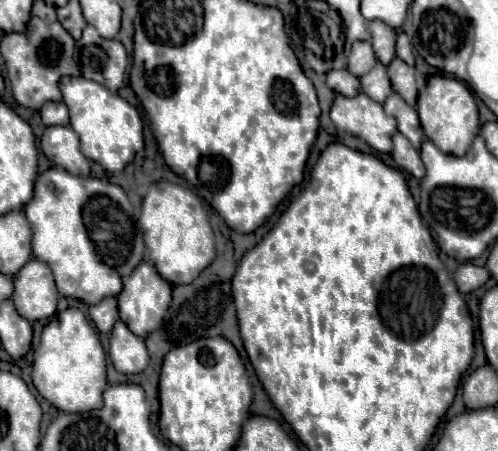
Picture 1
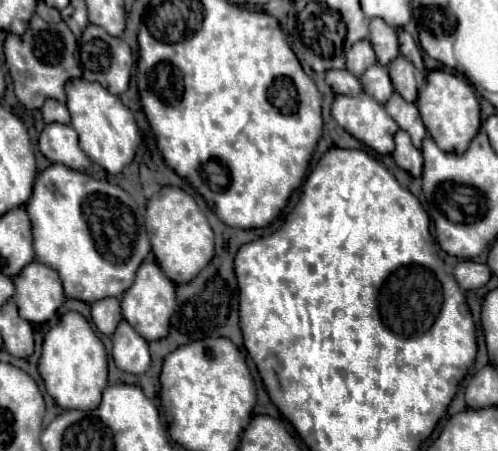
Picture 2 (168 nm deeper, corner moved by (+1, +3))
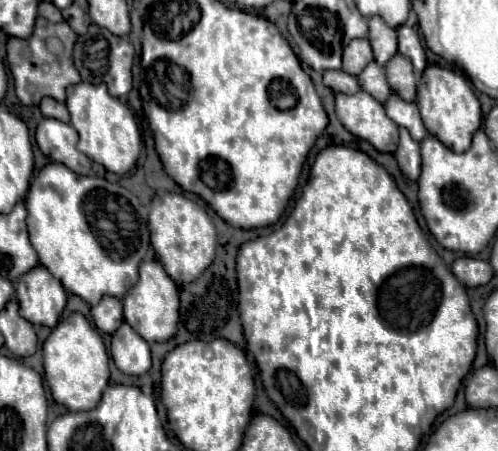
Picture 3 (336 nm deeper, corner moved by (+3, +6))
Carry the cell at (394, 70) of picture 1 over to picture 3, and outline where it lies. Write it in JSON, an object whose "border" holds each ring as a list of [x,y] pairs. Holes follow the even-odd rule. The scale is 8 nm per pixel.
{"border":[[[395,54],[387,62],[387,82],[395,94],[399,94],[403,100],[413,102],[415,100],[415,76],[413,66],[409,58],[403,58],[401,54]]]}

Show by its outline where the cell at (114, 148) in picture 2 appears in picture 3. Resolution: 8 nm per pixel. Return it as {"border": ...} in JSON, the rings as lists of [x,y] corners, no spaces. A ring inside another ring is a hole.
{"border":[[[79,82],[67,88],[67,108],[71,126],[79,132],[79,150],[93,162],[115,174],[129,173],[135,167],[142,147],[141,135],[133,111],[109,96],[105,86]]]}

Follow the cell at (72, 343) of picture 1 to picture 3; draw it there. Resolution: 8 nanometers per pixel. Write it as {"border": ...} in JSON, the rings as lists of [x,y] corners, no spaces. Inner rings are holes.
{"border":[[[73,312],[51,330],[43,344],[43,368],[55,402],[69,410],[93,410],[97,406],[109,382],[109,356],[99,332],[81,312]]]}

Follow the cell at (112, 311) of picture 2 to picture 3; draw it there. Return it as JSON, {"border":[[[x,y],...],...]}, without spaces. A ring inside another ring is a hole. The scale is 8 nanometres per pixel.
{"border":[[[103,296],[101,302],[91,308],[91,318],[101,332],[113,334],[123,322],[121,300],[115,296]]]}

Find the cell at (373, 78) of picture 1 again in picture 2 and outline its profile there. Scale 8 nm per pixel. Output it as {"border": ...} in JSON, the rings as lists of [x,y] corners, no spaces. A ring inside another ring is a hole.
{"border":[[[379,63],[371,65],[361,75],[361,85],[363,85],[363,91],[369,93],[379,103],[385,103],[393,95],[393,85],[391,85],[389,73],[387,73],[387,67],[383,67]]]}

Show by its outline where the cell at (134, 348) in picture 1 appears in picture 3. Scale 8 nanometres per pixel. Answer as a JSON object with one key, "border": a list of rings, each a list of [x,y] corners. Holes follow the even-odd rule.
{"border":[[[123,322],[119,330],[113,334],[111,340],[111,356],[115,360],[115,366],[123,374],[131,376],[141,376],[151,368],[151,354],[149,354],[149,344]]]}

